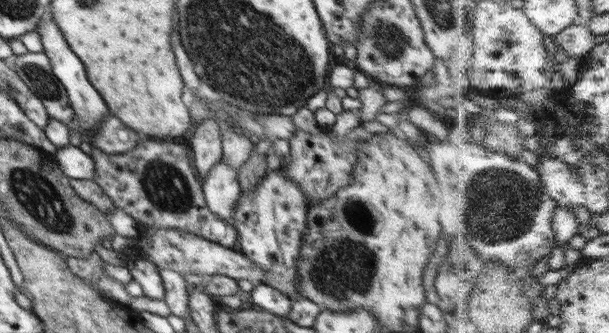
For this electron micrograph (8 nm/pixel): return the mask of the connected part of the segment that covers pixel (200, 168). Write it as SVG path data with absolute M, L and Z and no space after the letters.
M215 118L204 119L194 128L190 140L191 160L200 179L208 177L208 171L223 156L223 138Z

